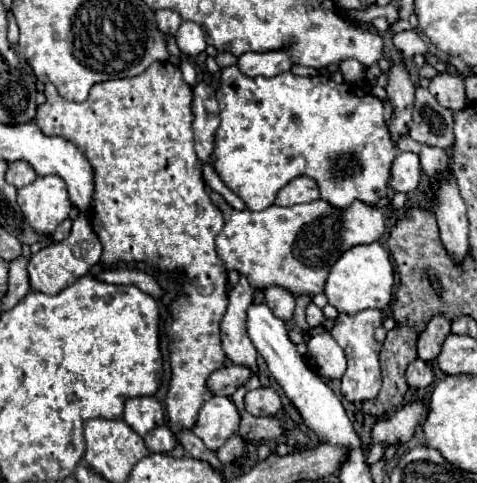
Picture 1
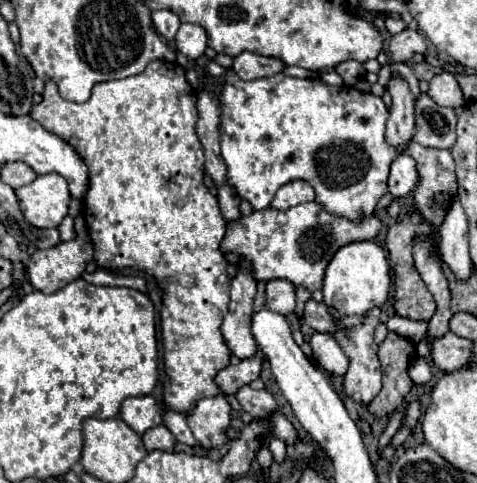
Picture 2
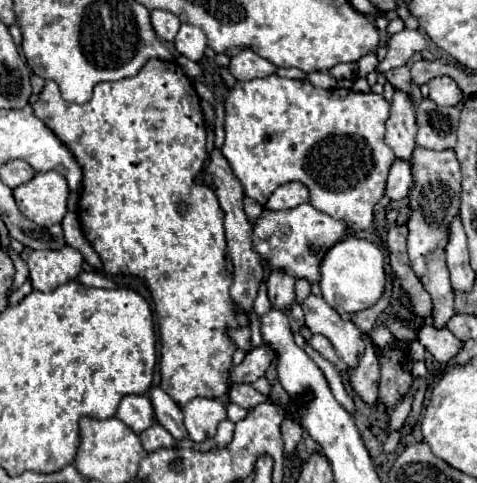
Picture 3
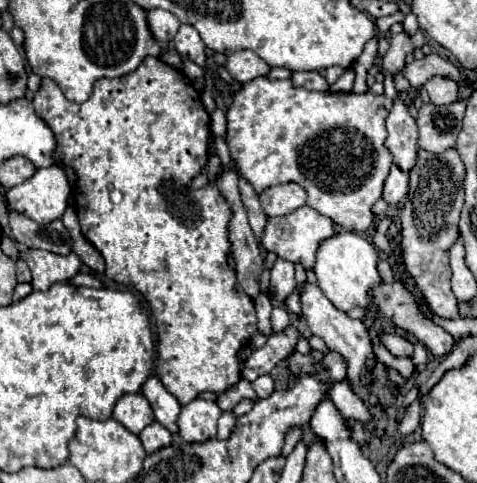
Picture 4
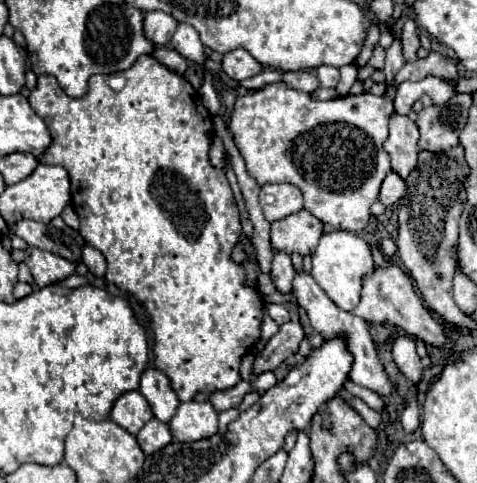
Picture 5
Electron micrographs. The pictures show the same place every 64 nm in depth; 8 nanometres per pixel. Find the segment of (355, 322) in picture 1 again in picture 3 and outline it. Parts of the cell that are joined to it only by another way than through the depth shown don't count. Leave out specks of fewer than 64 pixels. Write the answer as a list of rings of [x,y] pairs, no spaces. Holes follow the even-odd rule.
[[[368,334],[364,336],[364,344],[366,350],[358,360],[356,368],[348,370],[348,378],[350,378],[350,386],[352,390],[370,406],[376,404],[378,398],[378,378],[380,378],[380,366],[378,366],[378,356],[374,352],[374,344],[370,340]]]

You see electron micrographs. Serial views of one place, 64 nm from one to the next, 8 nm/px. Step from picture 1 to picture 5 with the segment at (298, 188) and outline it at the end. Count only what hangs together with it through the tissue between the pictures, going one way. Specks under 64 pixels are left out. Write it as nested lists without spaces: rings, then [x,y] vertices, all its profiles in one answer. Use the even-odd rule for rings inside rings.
[[[266,184],[260,190],[260,206],[268,222],[276,222],[304,208],[302,192],[292,184]]]

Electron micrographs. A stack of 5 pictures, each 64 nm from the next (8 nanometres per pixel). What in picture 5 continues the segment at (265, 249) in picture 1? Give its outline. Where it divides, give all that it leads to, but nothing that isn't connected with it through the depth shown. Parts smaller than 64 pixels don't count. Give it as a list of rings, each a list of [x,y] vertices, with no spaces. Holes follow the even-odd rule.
[[[300,210],[292,216],[286,216],[282,220],[276,220],[272,222],[272,228],[270,228],[270,244],[274,250],[278,252],[286,252],[286,254],[294,254],[298,252],[300,256],[312,256],[320,236],[324,234],[324,226],[322,226],[322,220],[318,220],[316,216],[312,216],[312,212],[308,210]]]

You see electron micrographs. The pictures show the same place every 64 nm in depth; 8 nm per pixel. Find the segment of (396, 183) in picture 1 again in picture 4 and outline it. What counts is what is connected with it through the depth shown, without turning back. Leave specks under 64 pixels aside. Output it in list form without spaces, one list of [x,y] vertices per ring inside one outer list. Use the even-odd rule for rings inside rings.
[[[392,164],[390,174],[388,174],[388,178],[386,178],[386,184],[384,184],[384,194],[382,194],[382,198],[384,198],[388,204],[396,204],[396,202],[400,202],[406,194],[408,194],[408,172],[404,172],[404,170],[400,170],[396,164]]]

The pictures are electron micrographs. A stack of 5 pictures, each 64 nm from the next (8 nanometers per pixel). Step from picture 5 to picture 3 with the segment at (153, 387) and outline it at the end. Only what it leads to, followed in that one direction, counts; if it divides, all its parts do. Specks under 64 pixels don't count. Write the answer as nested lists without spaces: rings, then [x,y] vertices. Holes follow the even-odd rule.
[[[150,388],[148,392],[152,406],[156,410],[158,422],[176,438],[176,440],[186,440],[188,432],[182,422],[182,410],[176,406],[176,402],[162,390],[162,388]]]

